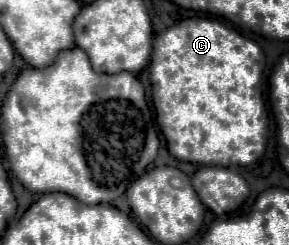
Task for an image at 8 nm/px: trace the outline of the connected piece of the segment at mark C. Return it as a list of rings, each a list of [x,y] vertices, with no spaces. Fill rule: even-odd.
[[[186,18],[156,35],[150,60],[150,82],[156,122],[166,138],[168,152],[182,162],[206,166],[248,166],[256,162],[264,154],[268,126],[260,92],[262,70],[264,56],[260,46],[217,19]]]

